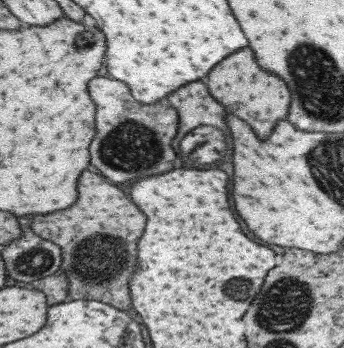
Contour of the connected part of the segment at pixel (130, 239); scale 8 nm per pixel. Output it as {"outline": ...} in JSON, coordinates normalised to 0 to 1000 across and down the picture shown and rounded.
{"outline":[[[247,491],[235,503],[235,572],[224,595],[201,595],[195,606],[166,606],[148,618],[102,618],[87,629],[90,658],[125,684],[180,710],[180,773],[203,813],[203,859],[282,862],[328,874],[328,882],[369,894],[381,882],[381,836],[375,807],[398,767],[398,687],[416,664],[422,618],[398,601],[398,589],[358,555],[346,537],[305,520],[305,509]]]}

